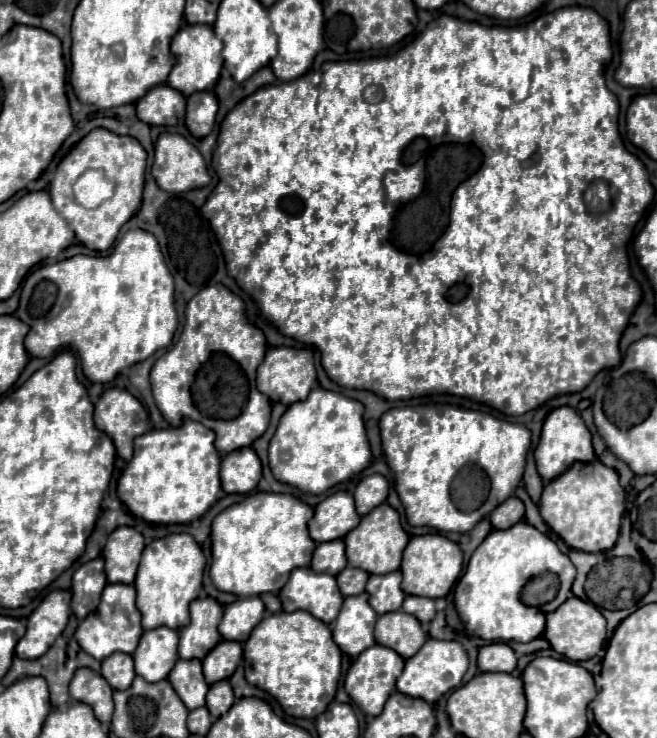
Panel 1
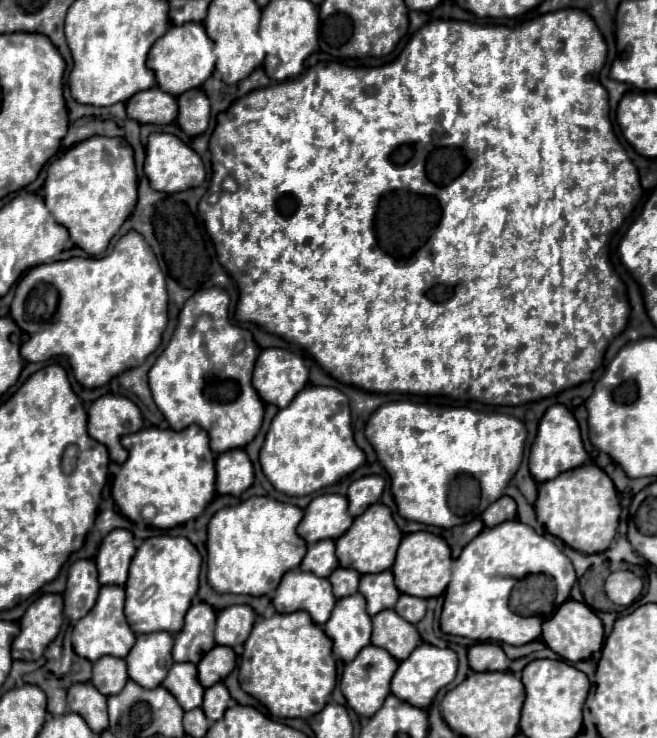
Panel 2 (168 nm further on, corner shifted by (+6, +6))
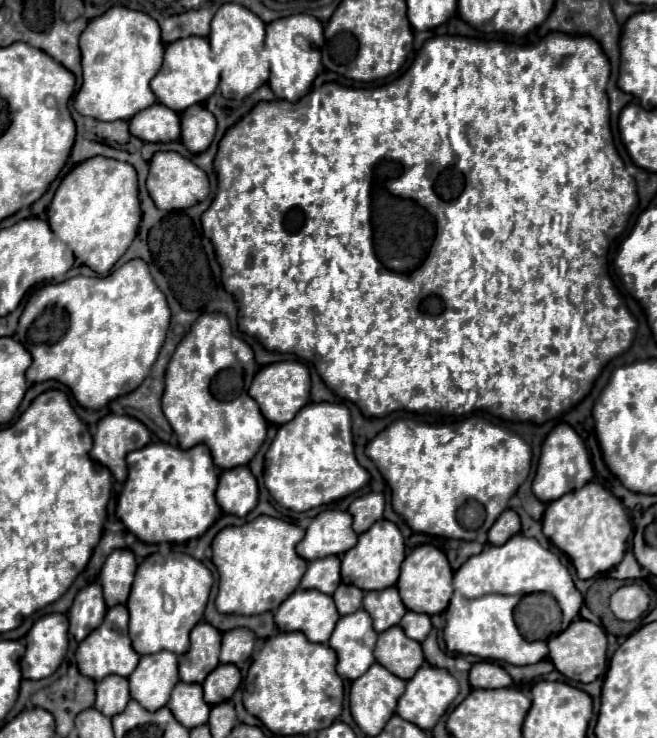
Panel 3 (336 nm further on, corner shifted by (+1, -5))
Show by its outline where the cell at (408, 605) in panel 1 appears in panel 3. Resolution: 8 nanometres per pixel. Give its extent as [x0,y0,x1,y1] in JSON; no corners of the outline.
[400,611,432,643]

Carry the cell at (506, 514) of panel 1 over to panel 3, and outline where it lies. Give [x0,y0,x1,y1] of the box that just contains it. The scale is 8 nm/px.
[488,509,520,545]

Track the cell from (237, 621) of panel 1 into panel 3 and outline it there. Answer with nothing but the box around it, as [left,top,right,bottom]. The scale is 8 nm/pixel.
[220,629,256,667]

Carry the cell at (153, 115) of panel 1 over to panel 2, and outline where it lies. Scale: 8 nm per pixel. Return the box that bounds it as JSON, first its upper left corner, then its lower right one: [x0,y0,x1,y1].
[127,86,177,124]

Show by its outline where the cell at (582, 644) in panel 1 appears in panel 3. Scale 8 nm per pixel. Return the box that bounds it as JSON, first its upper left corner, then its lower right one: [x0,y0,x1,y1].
[548,619,608,683]

